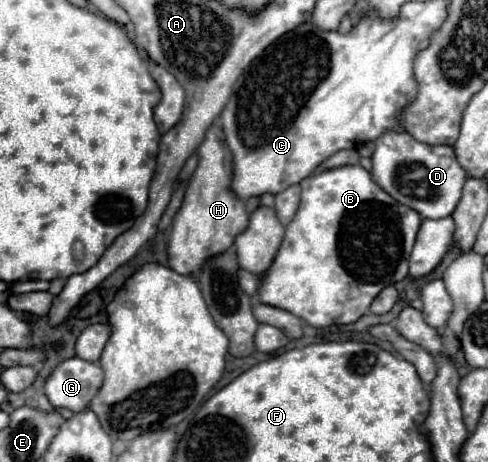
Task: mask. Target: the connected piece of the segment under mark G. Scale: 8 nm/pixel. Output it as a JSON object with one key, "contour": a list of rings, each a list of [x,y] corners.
{"contour":[[[73,356],[73,358],[61,362],[53,370],[53,374],[47,378],[47,382],[45,382],[45,394],[47,394],[49,402],[55,408],[69,408],[73,412],[79,412],[97,394],[97,390],[101,388],[101,382],[103,382],[103,370],[101,370],[101,366],[97,362],[87,362],[87,360],[81,360],[81,358]]]}

